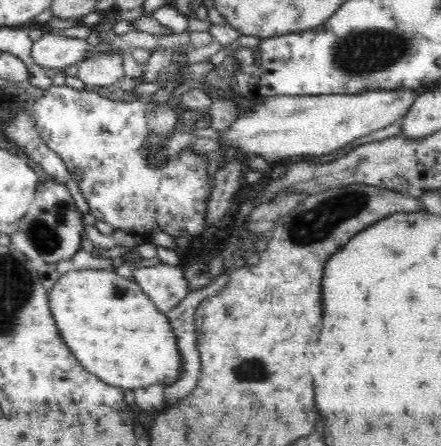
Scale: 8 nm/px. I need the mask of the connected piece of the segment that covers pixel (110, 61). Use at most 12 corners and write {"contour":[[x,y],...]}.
{"contour":[[90,55],[76,75],[84,84],[111,86],[125,78],[119,55]]}

